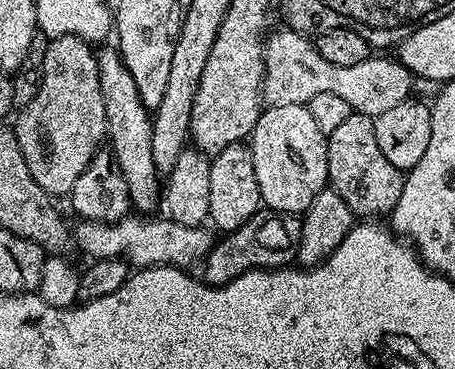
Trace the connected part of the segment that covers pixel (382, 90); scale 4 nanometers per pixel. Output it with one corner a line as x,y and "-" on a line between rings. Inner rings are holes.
275,30
264,44
266,75
262,78
263,104
271,107
297,103
306,105
312,97
316,97
316,93
336,93
348,101
351,112
377,117
406,102
415,90
415,76
397,58
371,57
360,61
360,65
332,65
332,61
318,52
313,38
300,31
281,30

